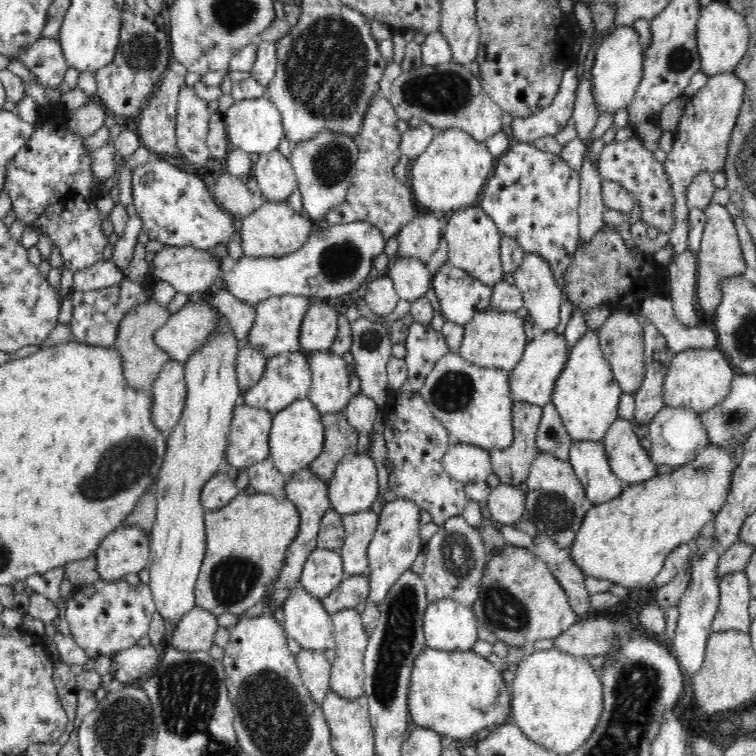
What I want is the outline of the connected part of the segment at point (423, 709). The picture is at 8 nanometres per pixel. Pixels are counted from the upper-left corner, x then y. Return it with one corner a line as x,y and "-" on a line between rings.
426,646
416,657
408,688
408,710
418,727
437,732
440,737
450,737
456,741
474,737
483,729
492,729
511,722
508,686
504,682
498,664
473,651
434,650

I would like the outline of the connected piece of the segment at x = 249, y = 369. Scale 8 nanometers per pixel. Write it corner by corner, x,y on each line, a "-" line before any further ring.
249,342
240,344
236,361
236,374
240,394
246,393
264,374
266,361
259,350

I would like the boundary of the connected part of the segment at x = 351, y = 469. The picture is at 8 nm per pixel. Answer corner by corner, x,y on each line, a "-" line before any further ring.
366,452
344,457
326,483
331,508
342,516
370,509
378,495
376,467

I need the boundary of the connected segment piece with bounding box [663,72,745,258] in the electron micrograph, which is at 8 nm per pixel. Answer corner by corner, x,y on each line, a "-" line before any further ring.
733,72
722,73
709,77
706,84
693,95
692,100
688,104
683,103
683,115
674,132
673,148
663,162
674,197
674,226
669,233
673,258
687,250
690,210
687,205
687,186
699,172
706,171
713,175
723,170
730,135
741,109
744,91
745,84

